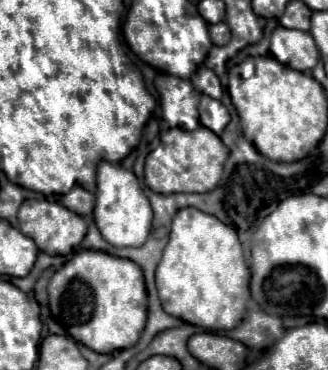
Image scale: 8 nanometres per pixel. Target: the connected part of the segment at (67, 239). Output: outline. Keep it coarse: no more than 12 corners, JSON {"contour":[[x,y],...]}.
{"contour":[[25,200],[19,230],[41,252],[69,256],[87,222],[63,204]]}

